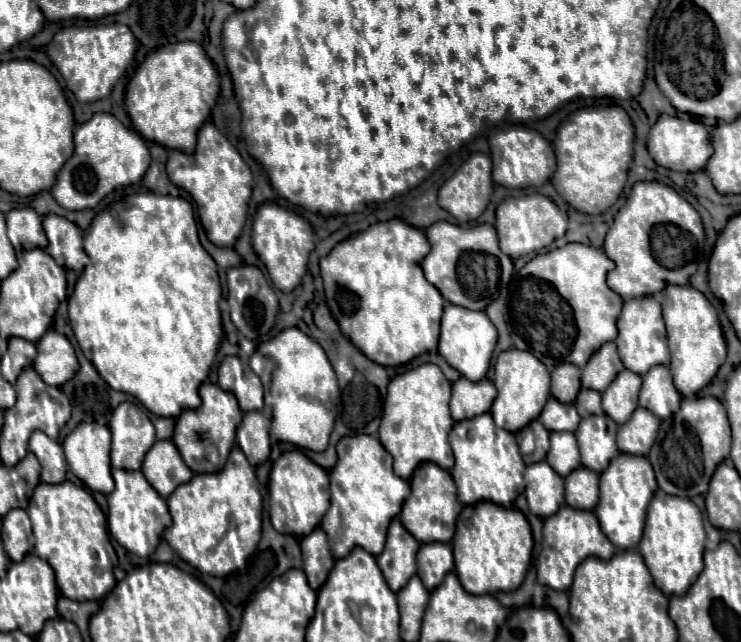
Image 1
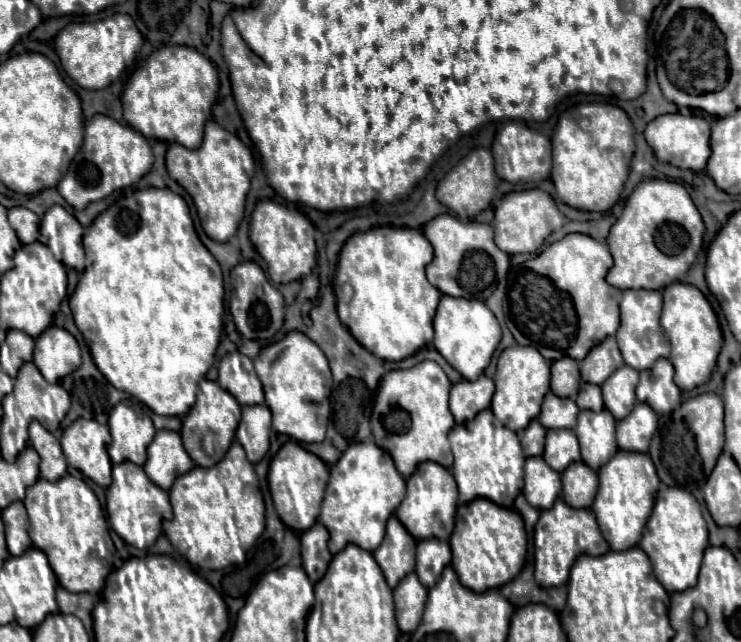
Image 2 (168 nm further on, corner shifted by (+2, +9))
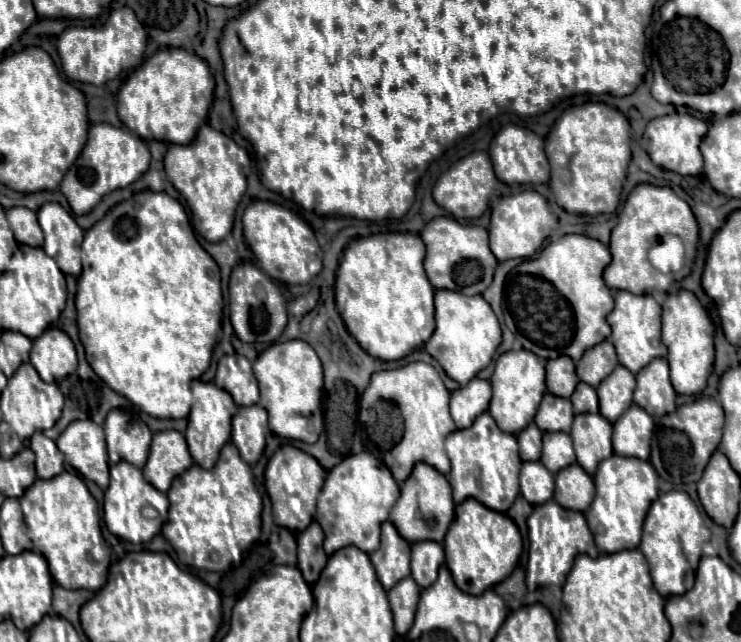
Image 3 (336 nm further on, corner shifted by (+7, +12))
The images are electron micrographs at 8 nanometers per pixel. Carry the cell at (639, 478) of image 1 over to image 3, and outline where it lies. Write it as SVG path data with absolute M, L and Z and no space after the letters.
M612 454L608 460L602 460L596 476L596 498L590 508L584 512L592 534L596 536L596 546L600 552L620 552L624 548L636 548L640 544L640 532L644 516L658 496L658 476L650 462L640 458L628 458Z

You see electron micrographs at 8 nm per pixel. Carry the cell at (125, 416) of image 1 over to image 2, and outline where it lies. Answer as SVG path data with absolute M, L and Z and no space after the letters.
M135 401L117 403L108 416L108 427L112 437L109 447L111 462L131 461L135 465L143 465L147 459L147 447L155 435L155 427L141 405Z

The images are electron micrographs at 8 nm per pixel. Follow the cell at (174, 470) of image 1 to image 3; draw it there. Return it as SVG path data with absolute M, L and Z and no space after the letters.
M164 430L156 432L150 444L148 462L144 464L142 472L144 478L160 492L166 492L176 476L192 466L192 456L188 452L186 440L182 432Z

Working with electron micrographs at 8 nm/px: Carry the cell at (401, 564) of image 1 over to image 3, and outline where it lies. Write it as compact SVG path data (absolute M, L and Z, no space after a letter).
M392 522L382 524L382 542L380 548L370 554L370 560L386 590L410 574L410 544L396 532Z

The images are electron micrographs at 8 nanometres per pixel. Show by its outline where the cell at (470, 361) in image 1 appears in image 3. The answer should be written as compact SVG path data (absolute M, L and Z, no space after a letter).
M440 292L434 294L436 308L436 328L430 340L424 344L424 350L434 356L446 374L458 384L472 380L482 368L486 368L502 340L502 330L496 314L482 295L466 296L462 292Z

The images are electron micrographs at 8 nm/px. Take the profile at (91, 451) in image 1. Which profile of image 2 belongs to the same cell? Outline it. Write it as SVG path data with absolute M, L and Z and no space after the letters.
M77 419L63 431L61 437L67 463L99 487L109 487L111 483L111 459L107 453L109 443L111 435L107 425L99 425L95 419Z

